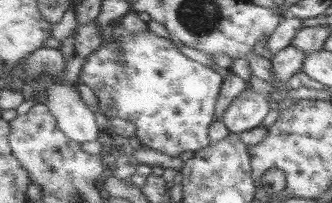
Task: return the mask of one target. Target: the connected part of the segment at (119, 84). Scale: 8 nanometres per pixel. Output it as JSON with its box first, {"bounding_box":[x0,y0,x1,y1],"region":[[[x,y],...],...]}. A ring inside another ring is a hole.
{"bounding_box":[80,21,224,157],"region":[[[118,21],[111,36],[103,39],[99,50],[87,59],[80,80],[97,97],[99,114],[108,112],[110,106],[116,106],[119,118],[137,125],[136,137],[145,147],[176,157],[183,152],[202,151],[212,143],[210,128],[215,121],[216,104],[222,92],[224,78],[213,68],[187,58],[170,36],[159,36],[149,29],[131,33],[123,29]]]}

